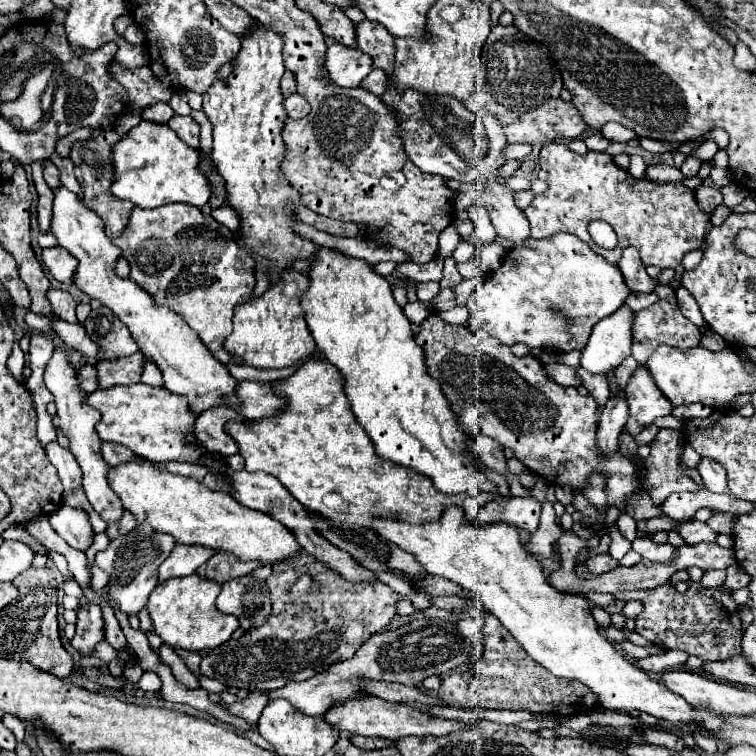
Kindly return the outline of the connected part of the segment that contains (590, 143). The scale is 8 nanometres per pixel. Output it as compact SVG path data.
M589 134L587 138L585 138L585 144L587 144L587 148L589 150L595 150L595 152L603 152L607 146L609 146L609 140L603 136L603 134Z

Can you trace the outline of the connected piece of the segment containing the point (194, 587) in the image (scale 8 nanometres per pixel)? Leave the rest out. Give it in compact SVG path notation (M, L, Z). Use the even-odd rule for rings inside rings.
M193 574L193 576L183 576L183 578L171 578L167 582L157 584L145 608L153 620L155 634L165 644L173 648L183 648L189 652L199 652L199 650L221 646L239 628L239 622L235 616L221 614L215 608L217 596L219 596L217 582L199 578L197 574Z

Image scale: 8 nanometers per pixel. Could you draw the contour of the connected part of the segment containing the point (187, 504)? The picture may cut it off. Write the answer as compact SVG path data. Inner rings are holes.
M127 462L123 466L115 466L109 474L109 486L121 498L123 506L133 512L137 522L143 524L147 520L155 532L171 534L177 544L195 544L231 552L241 562L257 560L261 566L289 562L305 552L295 534L269 514L245 508L229 494L209 490L193 478L161 472L149 462Z

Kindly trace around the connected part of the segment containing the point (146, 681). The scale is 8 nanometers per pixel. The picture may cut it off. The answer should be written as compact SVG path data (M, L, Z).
M143 672L137 686L141 690L145 690L145 692L157 692L161 688L161 680L159 680L159 676L155 672Z

